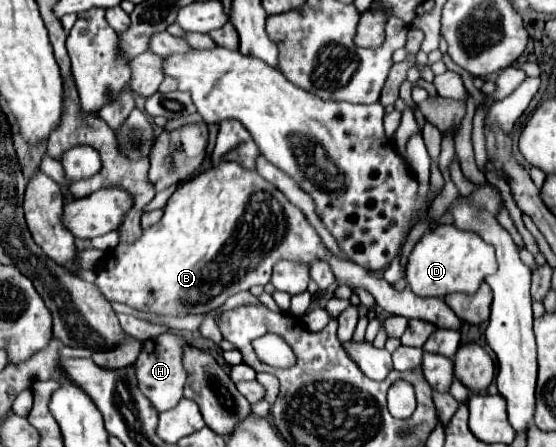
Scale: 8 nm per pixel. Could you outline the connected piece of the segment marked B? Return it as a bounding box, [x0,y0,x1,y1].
[95,161,461,329]

